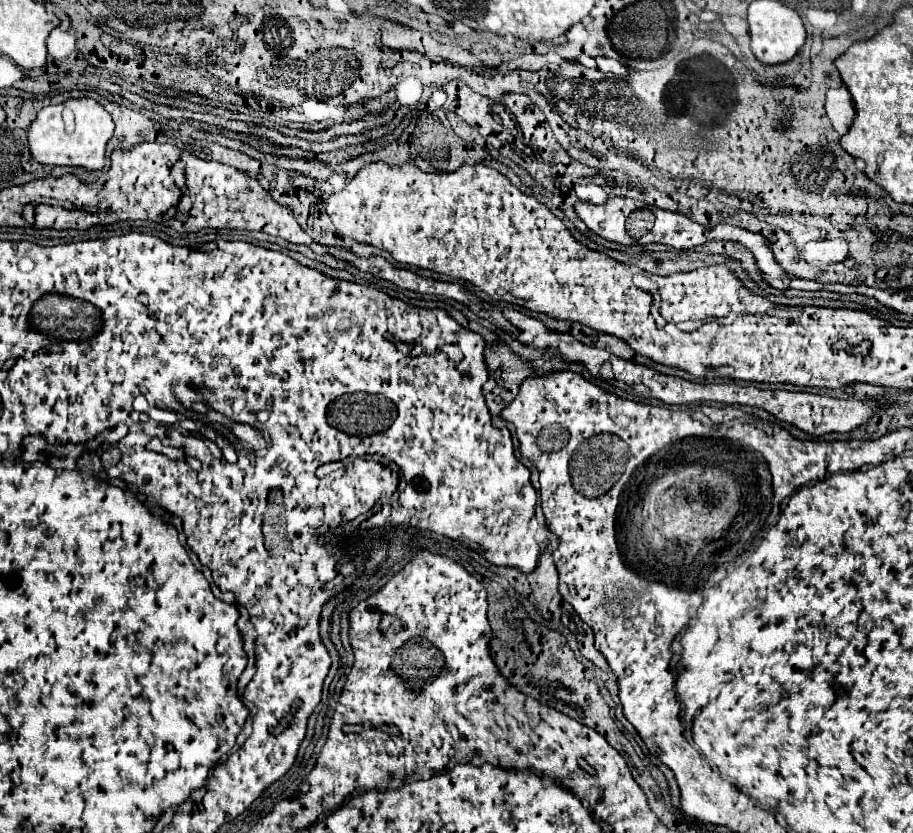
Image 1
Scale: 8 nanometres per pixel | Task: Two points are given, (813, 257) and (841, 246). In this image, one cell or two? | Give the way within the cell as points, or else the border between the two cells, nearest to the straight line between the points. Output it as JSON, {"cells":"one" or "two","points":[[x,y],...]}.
{"cells":"one","points":[[827,255]]}

